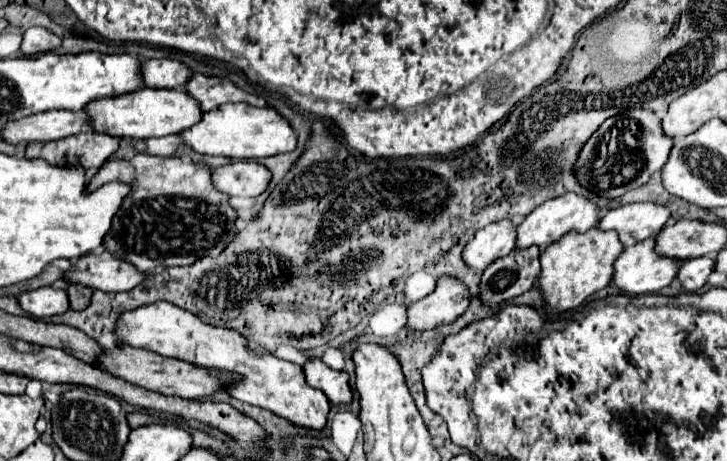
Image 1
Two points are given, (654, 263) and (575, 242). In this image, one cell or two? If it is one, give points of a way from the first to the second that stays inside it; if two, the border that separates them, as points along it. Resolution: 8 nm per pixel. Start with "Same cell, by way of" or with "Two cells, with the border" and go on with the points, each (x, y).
Two cells, with the border (612, 284), (615, 261), (617, 261), (617, 259), (621, 256), (621, 253), (623, 253), (623, 251), (626, 248)

